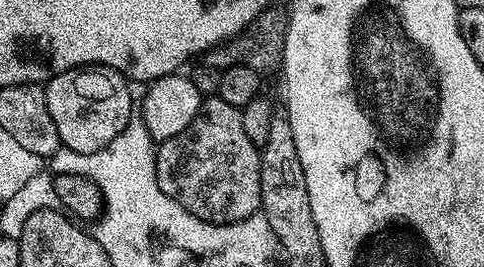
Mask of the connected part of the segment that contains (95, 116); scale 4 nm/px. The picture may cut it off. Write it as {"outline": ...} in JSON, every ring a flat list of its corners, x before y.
{"outline":[[88,65,62,71,47,80,45,90,49,117,53,117,53,125,57,125,60,144,76,151,76,156,101,150,109,145,109,141,113,141,113,137,123,132,127,123,132,122,131,84,112,67]]}

